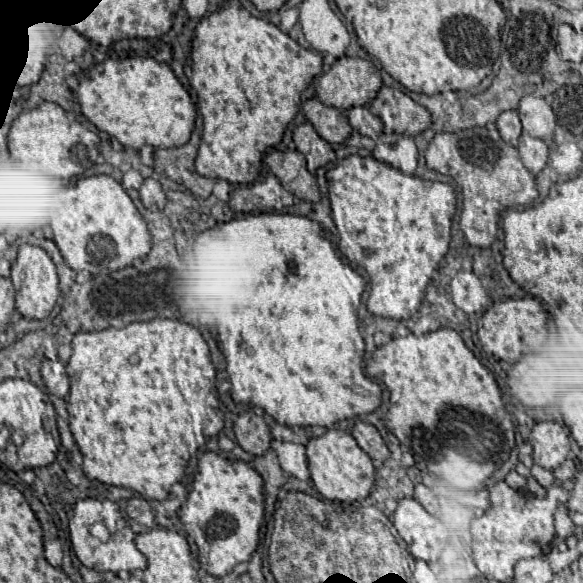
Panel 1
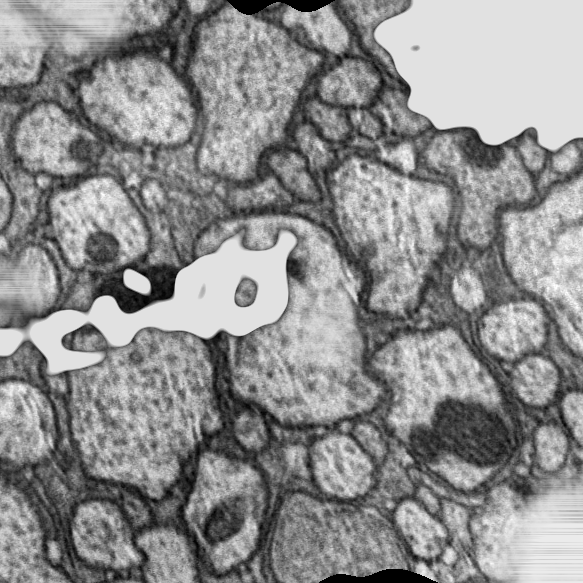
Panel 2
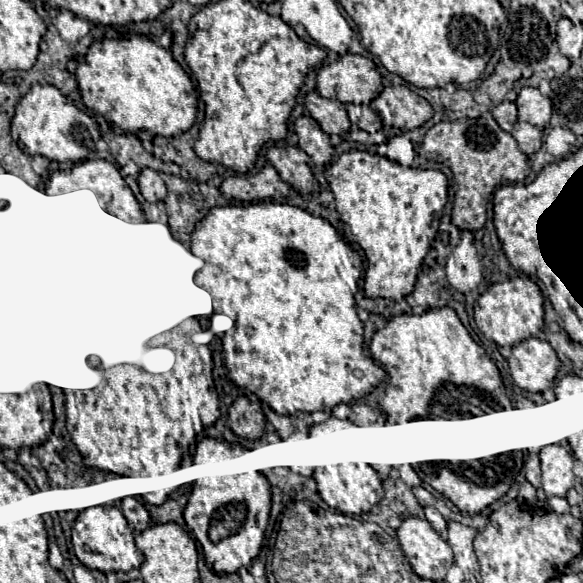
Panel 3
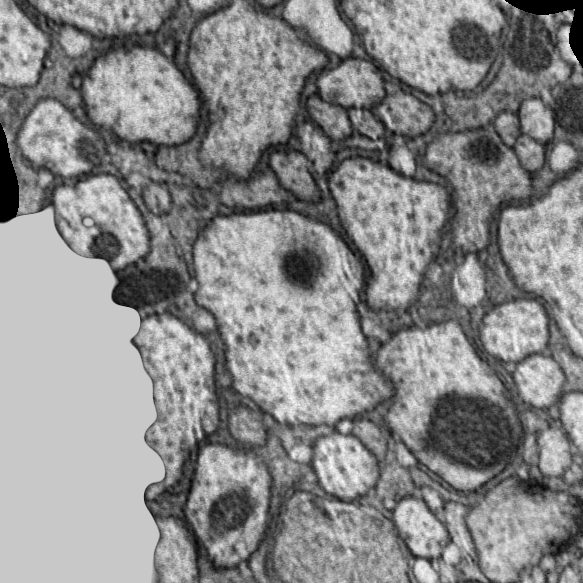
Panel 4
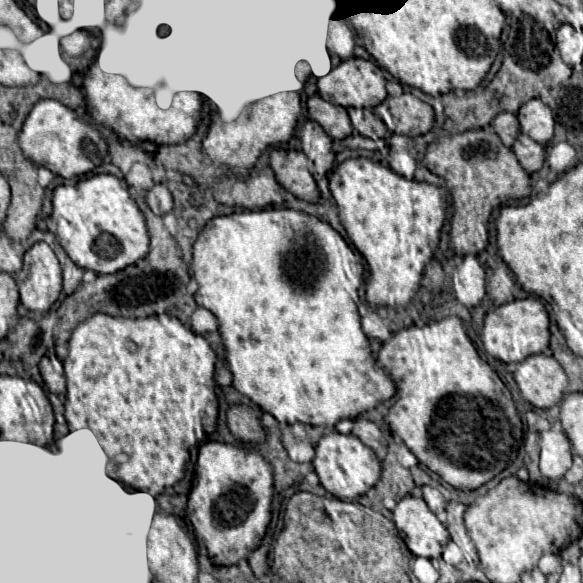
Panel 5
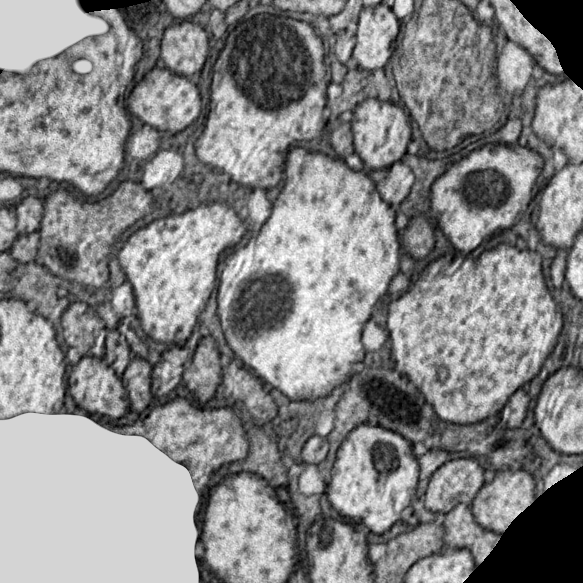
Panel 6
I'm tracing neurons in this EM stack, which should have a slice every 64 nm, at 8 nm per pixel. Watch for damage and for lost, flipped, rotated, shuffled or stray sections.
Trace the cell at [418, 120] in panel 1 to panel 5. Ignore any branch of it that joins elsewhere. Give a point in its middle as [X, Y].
[407, 116]

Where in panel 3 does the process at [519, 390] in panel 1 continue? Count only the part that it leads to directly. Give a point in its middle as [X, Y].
[533, 365]

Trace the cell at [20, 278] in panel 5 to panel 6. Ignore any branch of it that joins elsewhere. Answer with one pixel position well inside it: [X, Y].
[456, 480]

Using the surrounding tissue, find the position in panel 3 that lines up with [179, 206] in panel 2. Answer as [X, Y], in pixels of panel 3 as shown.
[176, 195]

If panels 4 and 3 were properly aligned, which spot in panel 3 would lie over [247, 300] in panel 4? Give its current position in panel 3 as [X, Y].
[244, 289]

